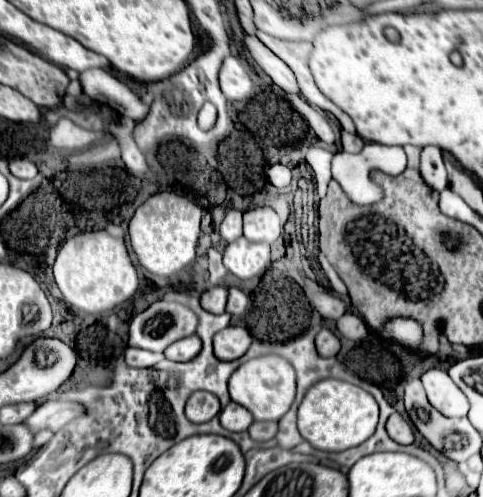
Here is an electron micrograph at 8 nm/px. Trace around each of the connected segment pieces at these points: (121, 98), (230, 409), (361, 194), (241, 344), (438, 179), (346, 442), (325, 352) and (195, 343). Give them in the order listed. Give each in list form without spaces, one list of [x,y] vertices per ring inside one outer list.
[[[98,68],[80,74],[83,94],[100,103],[102,98],[111,102],[109,106],[113,106],[115,110],[119,110],[135,122],[145,120],[145,116],[149,114],[149,106],[127,84],[123,84],[112,74],[109,70]]]
[[[229,402],[221,414],[219,414],[219,420],[221,420],[221,426],[227,428],[229,432],[245,432],[251,422],[253,422],[253,416],[247,412],[247,408],[243,408],[241,404],[237,402]]]
[[[365,144],[365,148],[359,154],[349,154],[349,152],[337,152],[333,156],[333,178],[339,182],[343,192],[349,196],[349,200],[357,206],[369,206],[383,198],[383,188],[379,186],[379,191],[369,189],[369,172],[371,170],[381,170],[387,174],[401,174],[407,166],[407,158],[401,146],[381,146],[381,144]]]
[[[227,326],[225,330],[217,332],[215,340],[213,340],[213,348],[215,348],[215,356],[219,360],[237,360],[241,358],[247,348],[251,346],[251,334],[247,332],[247,328],[241,326]]]
[[[437,146],[423,148],[423,152],[421,152],[421,176],[433,190],[443,190],[447,186],[447,172],[445,172],[441,150]]]
[[[325,378],[307,390],[297,412],[297,426],[301,436],[313,448],[325,452],[343,452],[365,442],[375,432],[377,418],[379,406],[367,390],[343,380]]]
[[[323,328],[315,338],[315,346],[317,346],[317,352],[321,356],[329,358],[329,356],[335,356],[339,352],[339,338],[329,328]]]
[[[189,336],[189,338],[177,340],[175,344],[171,344],[165,350],[165,358],[167,360],[177,360],[177,362],[187,362],[187,360],[195,358],[199,352],[201,352],[199,336]]]

